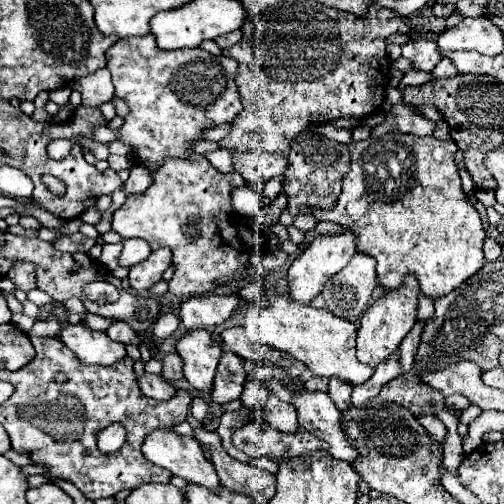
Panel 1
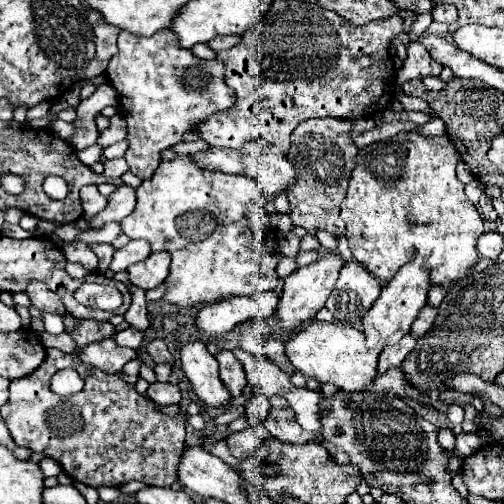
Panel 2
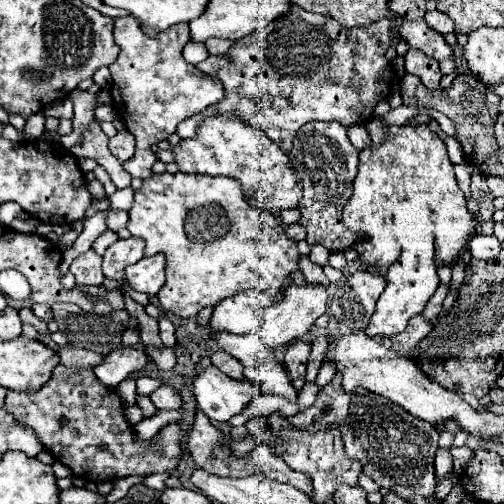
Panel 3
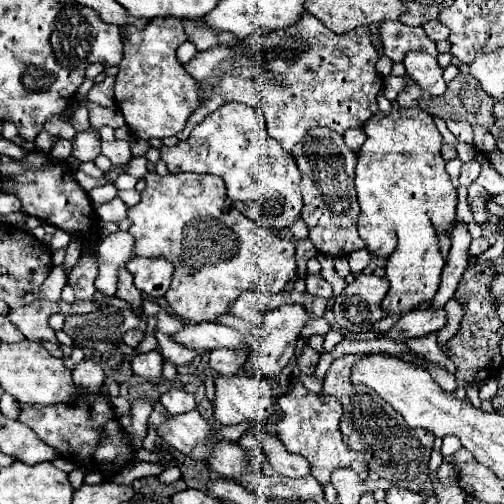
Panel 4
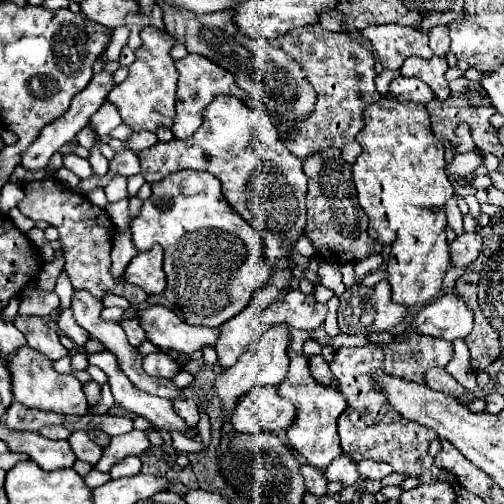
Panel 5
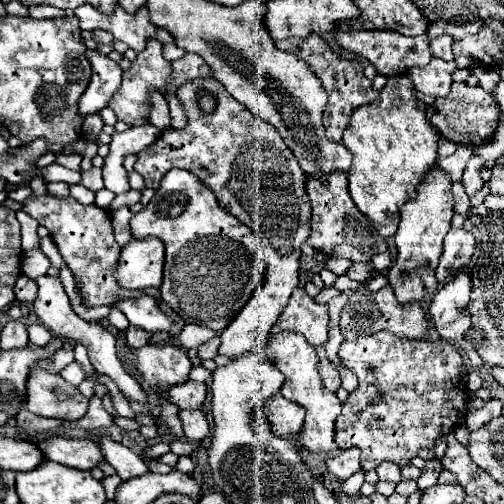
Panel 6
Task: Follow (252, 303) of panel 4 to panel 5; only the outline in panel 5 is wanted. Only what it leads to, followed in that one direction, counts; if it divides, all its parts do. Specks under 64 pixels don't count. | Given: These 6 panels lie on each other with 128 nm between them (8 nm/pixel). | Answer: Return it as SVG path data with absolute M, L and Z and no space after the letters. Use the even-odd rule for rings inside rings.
M290 290L280 302L272 304L262 312L264 324L286 324L298 330L316 330L326 320L326 304L314 300L314 296L304 296L300 290Z

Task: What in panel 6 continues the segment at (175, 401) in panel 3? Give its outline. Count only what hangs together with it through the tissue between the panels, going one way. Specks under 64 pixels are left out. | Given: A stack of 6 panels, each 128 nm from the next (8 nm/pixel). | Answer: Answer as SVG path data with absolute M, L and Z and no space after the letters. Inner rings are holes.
M180 410L180 420L184 424L184 432L188 440L200 442L210 432L210 424L200 410Z

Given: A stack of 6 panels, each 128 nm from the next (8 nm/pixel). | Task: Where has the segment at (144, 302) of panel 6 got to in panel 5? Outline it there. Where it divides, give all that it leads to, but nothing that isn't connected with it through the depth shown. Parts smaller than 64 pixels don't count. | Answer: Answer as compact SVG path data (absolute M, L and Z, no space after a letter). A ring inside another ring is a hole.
M164 306L142 308L136 312L136 316L146 332L146 338L164 350L172 348L178 352L192 354L202 346L214 346L216 338L220 336L218 328L190 326Z

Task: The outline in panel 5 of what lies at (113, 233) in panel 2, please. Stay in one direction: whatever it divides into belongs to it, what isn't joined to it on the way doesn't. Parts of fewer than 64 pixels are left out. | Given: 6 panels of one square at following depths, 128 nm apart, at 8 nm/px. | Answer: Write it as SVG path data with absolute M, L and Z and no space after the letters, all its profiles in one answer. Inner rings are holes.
M114 176L106 186L104 186L104 192L108 196L108 202L116 202L116 200L122 200L128 196L126 192L126 178L124 176Z

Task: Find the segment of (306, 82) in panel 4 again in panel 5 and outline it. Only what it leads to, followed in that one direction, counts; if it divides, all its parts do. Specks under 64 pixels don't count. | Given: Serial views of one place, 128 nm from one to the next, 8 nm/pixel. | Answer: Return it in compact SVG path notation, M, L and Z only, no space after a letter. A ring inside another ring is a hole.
M312 24L308 28L296 28L290 34L284 34L280 38L280 46L284 48L284 52L288 52L292 58L296 58L296 62L302 64L302 70L306 72L308 82L318 92L316 110L306 120L300 120L300 124L298 124L300 134L292 134L290 138L282 138L284 146L294 156L304 160L306 156L312 156L316 152L324 152L328 148L340 148L346 142L352 142L356 138L356 134L364 128L364 118L362 118L364 108L368 104L374 104L380 98L380 92L374 86L376 72L374 72L374 58L372 58L372 54L362 44L358 44L354 38L350 38L348 34L328 32L320 24ZM188 54L176 62L176 68L180 72L176 90L176 120L172 126L176 138L190 138L196 132L196 128L202 124L202 110L212 102L216 94L232 94L240 100L248 100L248 96L240 88L236 88L234 76L204 56Z

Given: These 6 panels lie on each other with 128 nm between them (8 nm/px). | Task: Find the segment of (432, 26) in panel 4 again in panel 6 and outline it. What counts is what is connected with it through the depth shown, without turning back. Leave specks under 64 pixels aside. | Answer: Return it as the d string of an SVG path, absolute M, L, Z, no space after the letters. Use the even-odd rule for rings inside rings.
M444 34L444 36L438 36L438 38L430 40L430 52L432 52L432 56L442 58L442 60L454 60L452 38L448 34Z

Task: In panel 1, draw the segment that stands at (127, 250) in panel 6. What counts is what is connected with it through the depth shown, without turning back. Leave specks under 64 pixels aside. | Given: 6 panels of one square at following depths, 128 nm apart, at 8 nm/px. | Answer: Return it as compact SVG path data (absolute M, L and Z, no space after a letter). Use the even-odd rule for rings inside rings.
M160 248L154 250L146 260L130 268L130 286L134 290L148 290L152 288L164 274L164 270L172 264L172 250L170 248Z

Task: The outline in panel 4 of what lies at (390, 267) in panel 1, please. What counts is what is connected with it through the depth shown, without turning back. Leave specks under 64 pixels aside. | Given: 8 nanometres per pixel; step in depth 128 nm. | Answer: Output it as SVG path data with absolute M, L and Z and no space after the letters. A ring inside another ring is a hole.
M392 104L388 114L374 114L364 126L366 142L356 162L356 192L362 208L358 234L364 238L372 256L388 258L396 244L396 228L408 228L422 216L428 216L436 232L450 232L456 218L456 188L444 170L440 154L442 136L434 126L434 118L420 108L402 108Z

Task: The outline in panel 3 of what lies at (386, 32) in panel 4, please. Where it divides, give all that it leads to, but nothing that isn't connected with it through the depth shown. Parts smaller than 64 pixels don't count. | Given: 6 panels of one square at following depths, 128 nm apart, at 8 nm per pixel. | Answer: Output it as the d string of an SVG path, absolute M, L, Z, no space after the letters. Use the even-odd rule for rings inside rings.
M404 20L398 26L398 40L406 42L410 48L422 50L426 56L442 62L452 56L452 48L444 42L444 36L428 28L424 20Z

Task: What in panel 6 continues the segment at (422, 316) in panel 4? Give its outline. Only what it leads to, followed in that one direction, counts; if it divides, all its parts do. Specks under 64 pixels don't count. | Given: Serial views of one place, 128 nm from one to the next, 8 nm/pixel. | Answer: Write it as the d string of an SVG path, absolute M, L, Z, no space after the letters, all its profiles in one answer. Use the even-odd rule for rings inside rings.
M462 272L456 274L448 284L444 284L432 304L430 304L430 316L438 330L438 334L448 342L460 342L464 340L466 330L470 328L470 312L468 302L472 294L472 280L470 274Z

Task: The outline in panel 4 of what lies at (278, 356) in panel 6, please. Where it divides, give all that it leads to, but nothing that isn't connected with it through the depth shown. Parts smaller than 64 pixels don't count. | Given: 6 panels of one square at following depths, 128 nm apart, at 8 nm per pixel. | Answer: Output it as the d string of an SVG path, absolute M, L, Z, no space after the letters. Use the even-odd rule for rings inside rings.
M298 378L292 380L292 388L278 398L280 404L280 414L274 422L274 428L284 442L286 450L290 454L300 454L304 456L310 466L312 466L312 476L326 486L330 482L330 474L338 468L352 468L354 472L364 472L368 470L368 462L364 456L358 452L352 452L346 448L342 442L342 432L340 432L340 416L342 416L342 404L332 398L324 398L320 394L312 394L306 390Z

